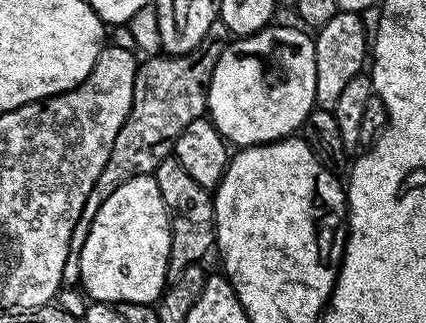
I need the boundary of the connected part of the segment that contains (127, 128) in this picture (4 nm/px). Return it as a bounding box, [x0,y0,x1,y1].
[62,20,229,287]

